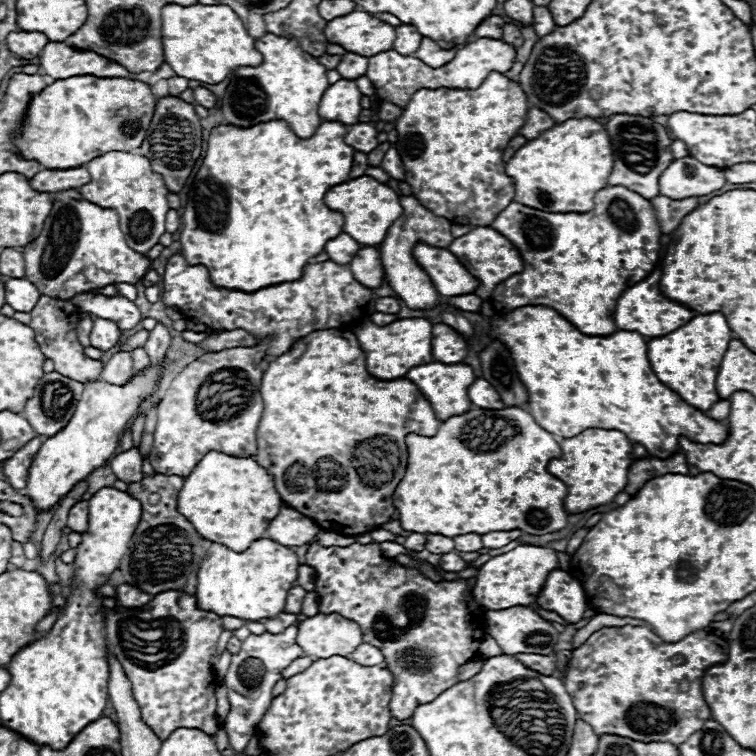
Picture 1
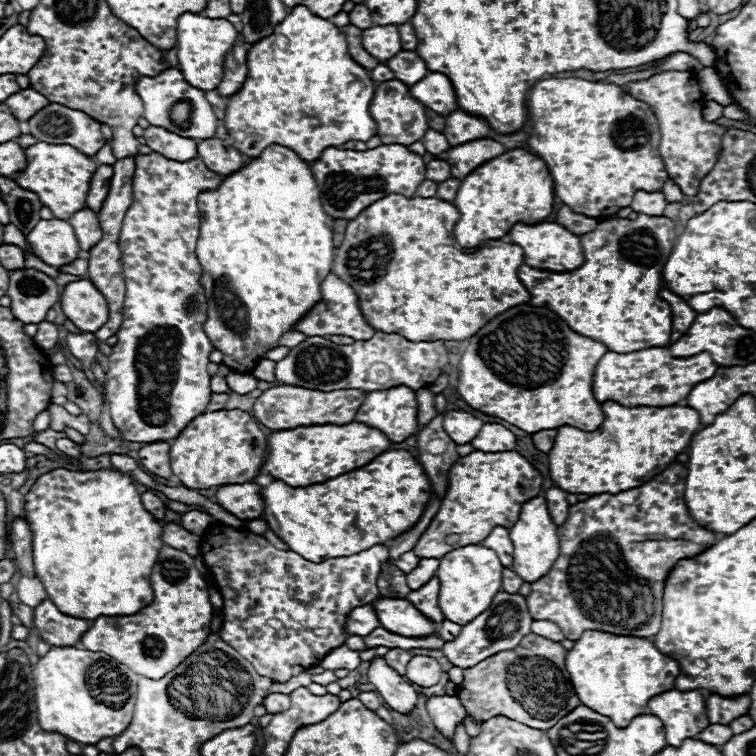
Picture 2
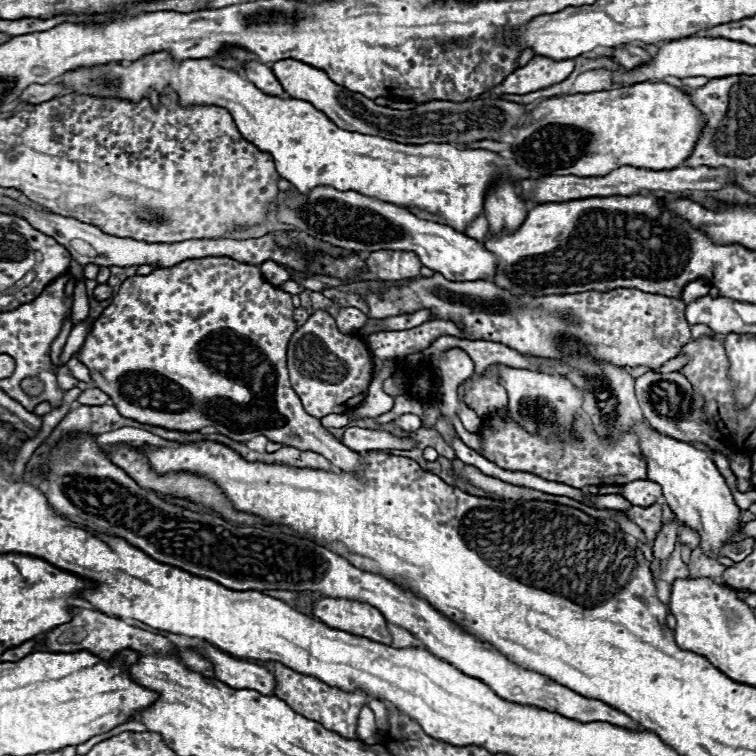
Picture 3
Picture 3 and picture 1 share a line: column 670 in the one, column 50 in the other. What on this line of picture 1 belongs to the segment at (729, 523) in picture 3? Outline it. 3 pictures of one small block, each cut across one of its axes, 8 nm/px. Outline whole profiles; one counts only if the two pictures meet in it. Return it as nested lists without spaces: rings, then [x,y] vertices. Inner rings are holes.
[[[148,368],[144,376],[132,378],[126,386],[112,386],[102,380],[84,384],[84,392],[76,404],[72,420],[64,430],[60,430],[40,446],[40,452],[36,454],[36,460],[32,460],[32,468],[28,470],[26,494],[34,502],[38,512],[46,512],[54,504],[58,504],[80,480],[84,480],[114,454],[126,430],[126,424],[138,414],[138,410],[144,406],[144,400],[152,394],[154,376],[156,372]]]

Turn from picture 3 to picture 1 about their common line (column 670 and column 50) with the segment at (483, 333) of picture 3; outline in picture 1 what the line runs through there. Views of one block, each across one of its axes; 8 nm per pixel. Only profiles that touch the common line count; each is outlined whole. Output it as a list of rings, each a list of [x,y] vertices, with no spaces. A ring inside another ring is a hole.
[[[40,296],[36,308],[30,312],[32,322],[28,324],[34,332],[36,332],[36,342],[40,344],[40,350],[46,358],[54,360],[54,370],[62,376],[68,376],[72,380],[80,380],[82,384],[90,382],[90,380],[98,380],[104,364],[98,360],[92,360],[84,354],[82,344],[78,342],[76,336],[76,324],[78,324],[78,308],[72,306],[68,300],[60,300],[60,298],[50,298],[50,296]]]

